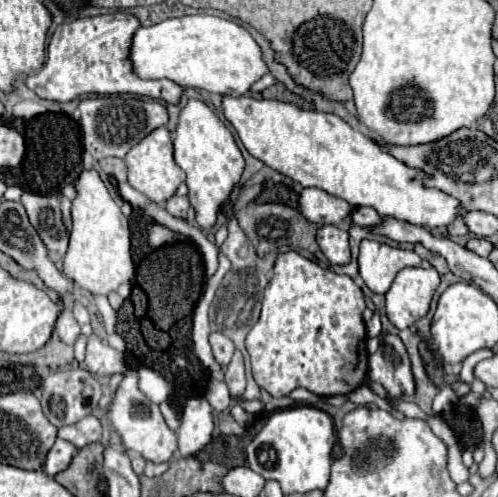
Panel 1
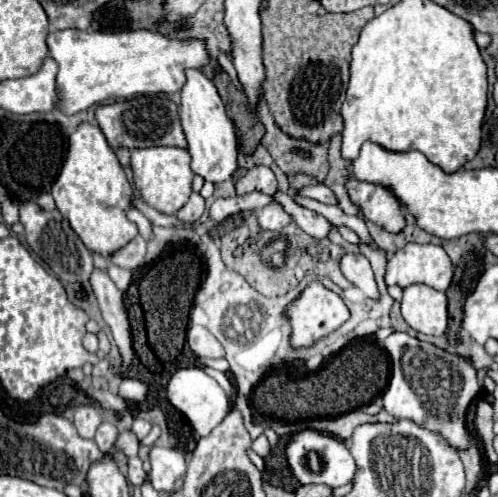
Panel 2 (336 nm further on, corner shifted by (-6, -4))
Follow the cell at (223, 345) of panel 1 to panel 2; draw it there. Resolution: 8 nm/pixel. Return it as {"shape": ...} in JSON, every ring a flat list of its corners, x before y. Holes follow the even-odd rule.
{"shape":[[190,326,188,344,198,358,224,358,224,346,204,326]]}

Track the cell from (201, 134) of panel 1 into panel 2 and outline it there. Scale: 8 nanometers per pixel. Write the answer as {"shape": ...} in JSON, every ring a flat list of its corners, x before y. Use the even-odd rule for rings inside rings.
{"shape":[[200,70,186,72,188,82,180,90,180,120,188,140,188,152,192,156,192,172,202,176,206,182,230,180,238,170,238,138,232,120,226,116,224,102,218,96,214,82]]}

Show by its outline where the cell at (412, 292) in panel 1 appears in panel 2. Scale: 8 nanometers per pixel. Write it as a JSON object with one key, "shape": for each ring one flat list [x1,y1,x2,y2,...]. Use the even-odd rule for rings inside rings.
{"shape":[[412,284,404,288,404,298,400,302,402,318,416,332,442,336,446,332,446,294,438,292,426,284]]}

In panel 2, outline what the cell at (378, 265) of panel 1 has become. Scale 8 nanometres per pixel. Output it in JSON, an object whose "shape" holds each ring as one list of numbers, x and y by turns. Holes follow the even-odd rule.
{"shape":[[406,244,406,248,394,252,386,262,384,282,406,288,422,282,436,290,446,292,450,286,454,268,442,246,436,244]]}

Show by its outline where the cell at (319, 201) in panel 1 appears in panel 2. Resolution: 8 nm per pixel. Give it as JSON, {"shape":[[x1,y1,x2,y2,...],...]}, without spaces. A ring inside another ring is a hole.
{"shape":[[272,202,266,208,262,208,258,220,260,220,262,230,280,230,280,228,288,226,290,222,294,222,292,216,278,202]]}

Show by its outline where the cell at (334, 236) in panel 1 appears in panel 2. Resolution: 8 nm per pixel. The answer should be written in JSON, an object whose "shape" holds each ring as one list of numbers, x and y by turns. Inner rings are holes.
{"shape":[[360,252,358,254,344,254,340,260,340,270,368,298,378,298,378,288,376,288,374,274,372,274,372,268,370,268,370,262,366,260,366,256,362,256]]}

